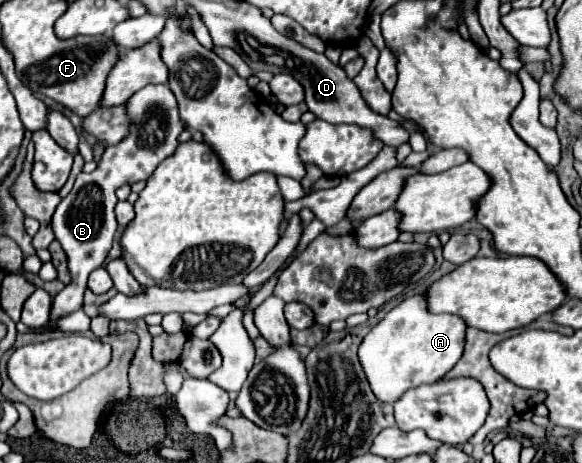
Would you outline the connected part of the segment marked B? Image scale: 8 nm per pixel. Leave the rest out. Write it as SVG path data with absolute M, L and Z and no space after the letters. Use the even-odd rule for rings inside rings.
M148 85L138 93L134 93L132 99L128 101L128 115L132 117L130 135L118 145L106 147L96 171L80 173L76 177L72 191L68 193L66 199L60 201L52 217L52 229L68 255L68 269L72 275L72 283L54 297L52 319L82 309L82 297L88 275L104 263L108 251L112 249L114 235L118 231L116 213L114 213L114 207L118 203L116 189L124 183L148 179L154 173L154 169L166 157L170 157L178 147L176 137L182 133L184 125L178 115L176 97L166 85Z

